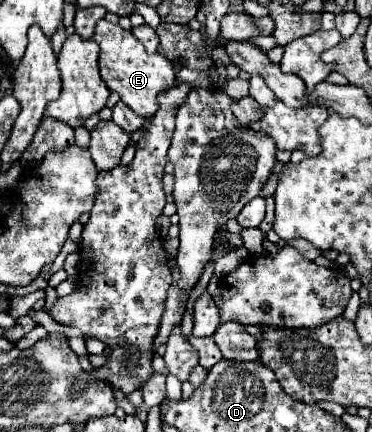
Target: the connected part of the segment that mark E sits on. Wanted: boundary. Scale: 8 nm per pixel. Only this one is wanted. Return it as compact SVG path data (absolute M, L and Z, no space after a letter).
M105 19L97 23L93 39L101 47L99 69L107 87L111 91L117 91L121 95L121 101L127 103L139 117L153 117L157 111L155 95L161 89L167 89L169 85L175 83L175 63L159 53L153 55L147 53L141 41L137 41L137 37L131 31L123 29L117 23L109 23Z

